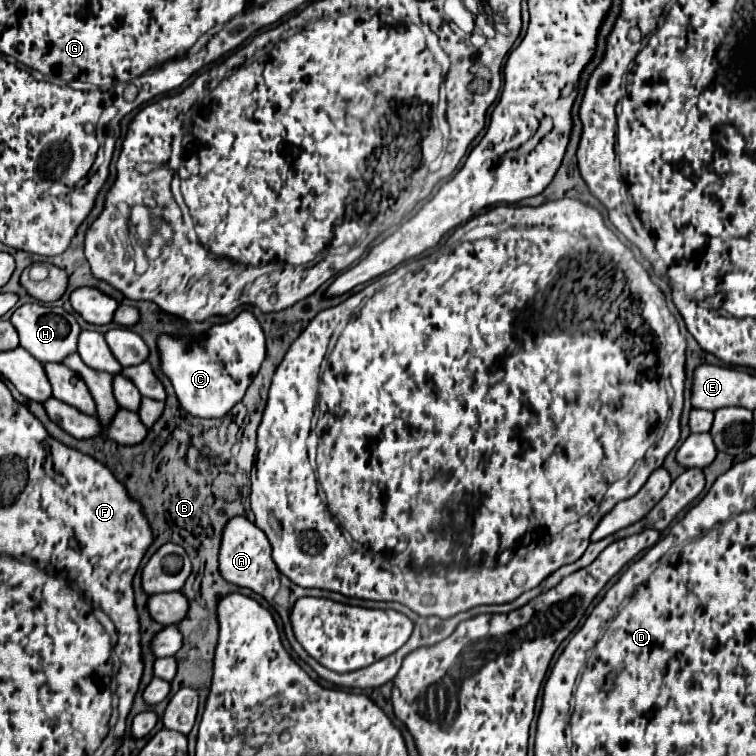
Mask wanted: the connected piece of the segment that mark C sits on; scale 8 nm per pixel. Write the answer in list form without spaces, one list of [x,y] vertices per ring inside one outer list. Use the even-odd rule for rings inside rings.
[[[242,310],[230,322],[212,324],[210,330],[204,332],[204,338],[198,338],[198,340],[194,340],[190,336],[160,334],[156,338],[156,346],[158,346],[160,368],[168,376],[168,380],[172,382],[178,402],[184,406],[182,410],[186,410],[198,418],[222,418],[226,412],[230,412],[232,406],[244,398],[246,388],[250,386],[252,378],[256,376],[256,372],[258,372],[258,368],[266,356],[264,330],[250,310]]]

